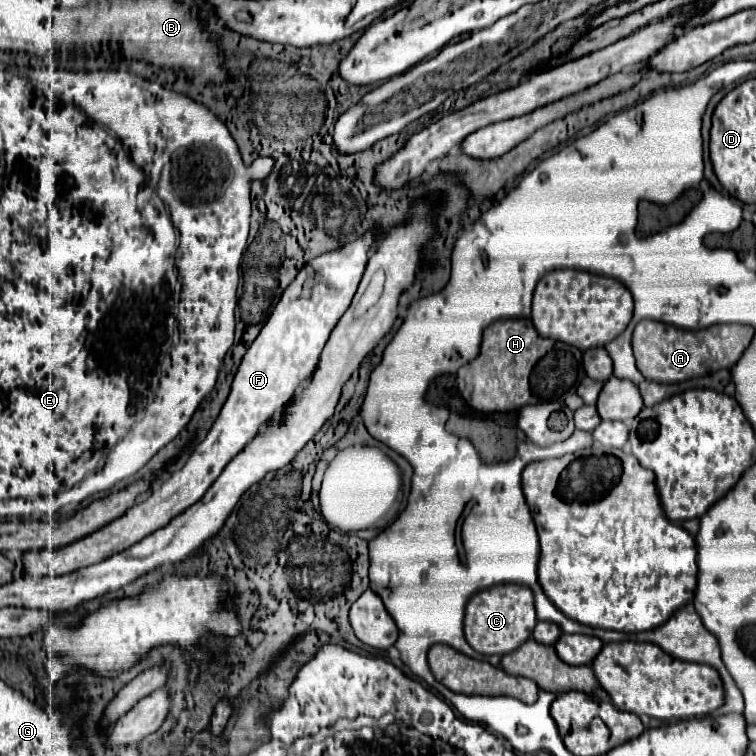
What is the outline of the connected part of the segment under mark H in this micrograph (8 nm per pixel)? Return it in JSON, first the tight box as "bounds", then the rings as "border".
{"bounds":[457,318,553,412],"border":[[[507,318],[493,322],[483,332],[481,352],[475,360],[459,368],[457,372],[457,388],[465,402],[475,410],[483,412],[507,412],[517,410],[525,404],[531,404],[533,394],[529,388],[529,374],[539,358],[543,358],[551,348],[553,340],[541,338],[529,318]]]}

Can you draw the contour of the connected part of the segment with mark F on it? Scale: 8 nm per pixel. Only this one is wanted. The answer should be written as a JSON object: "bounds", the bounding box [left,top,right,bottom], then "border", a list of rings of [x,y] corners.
{"bounds":[37,226,379,576],"border":[[[379,226],[371,228],[367,236],[361,236],[355,242],[343,244],[331,252],[325,252],[313,260],[309,260],[297,274],[297,278],[285,288],[279,302],[275,304],[271,316],[263,324],[259,336],[245,352],[241,366],[231,384],[231,392],[227,402],[223,404],[219,416],[215,418],[211,430],[205,440],[199,442],[189,458],[181,462],[167,480],[151,492],[151,496],[129,508],[123,516],[115,518],[107,526],[95,530],[93,534],[57,548],[57,550],[39,550],[37,552],[37,568],[45,576],[61,576],[91,564],[97,564],[109,558],[115,552],[121,552],[147,534],[155,532],[169,524],[173,516],[195,504],[207,488],[215,482],[221,470],[237,456],[265,426],[265,422],[283,408],[287,400],[293,398],[295,390],[311,378],[319,364],[319,354],[347,306],[351,304],[353,294],[357,292],[359,280],[363,276],[363,268],[367,266],[371,246],[375,244],[375,236],[379,236]]]}

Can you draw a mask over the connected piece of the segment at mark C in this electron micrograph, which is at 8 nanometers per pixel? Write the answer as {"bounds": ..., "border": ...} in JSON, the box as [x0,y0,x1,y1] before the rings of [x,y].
{"bounds":[465,584,537,654],"border":[[[501,584],[471,596],[465,608],[465,638],[481,654],[509,654],[527,642],[537,624],[535,598],[531,588]]]}

